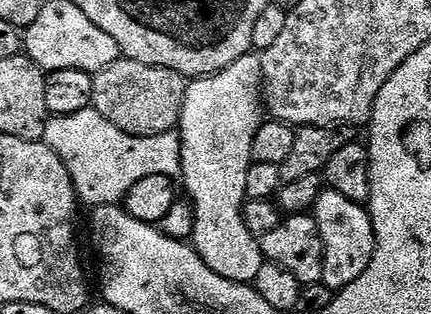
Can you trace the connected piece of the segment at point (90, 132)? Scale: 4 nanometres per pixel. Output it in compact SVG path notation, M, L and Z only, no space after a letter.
M92 107L77 110L77 114L51 116L45 126L42 141L59 155L61 162L65 162L65 166L73 178L75 193L84 205L91 204L92 209L102 208L105 204L119 204L127 197L129 190L133 190L136 182L141 182L152 174L165 174L175 178L183 170L181 166L181 146L183 144L179 141L178 131L156 136L125 134L125 130L113 126L113 122L109 122L109 118L105 118L96 108Z

